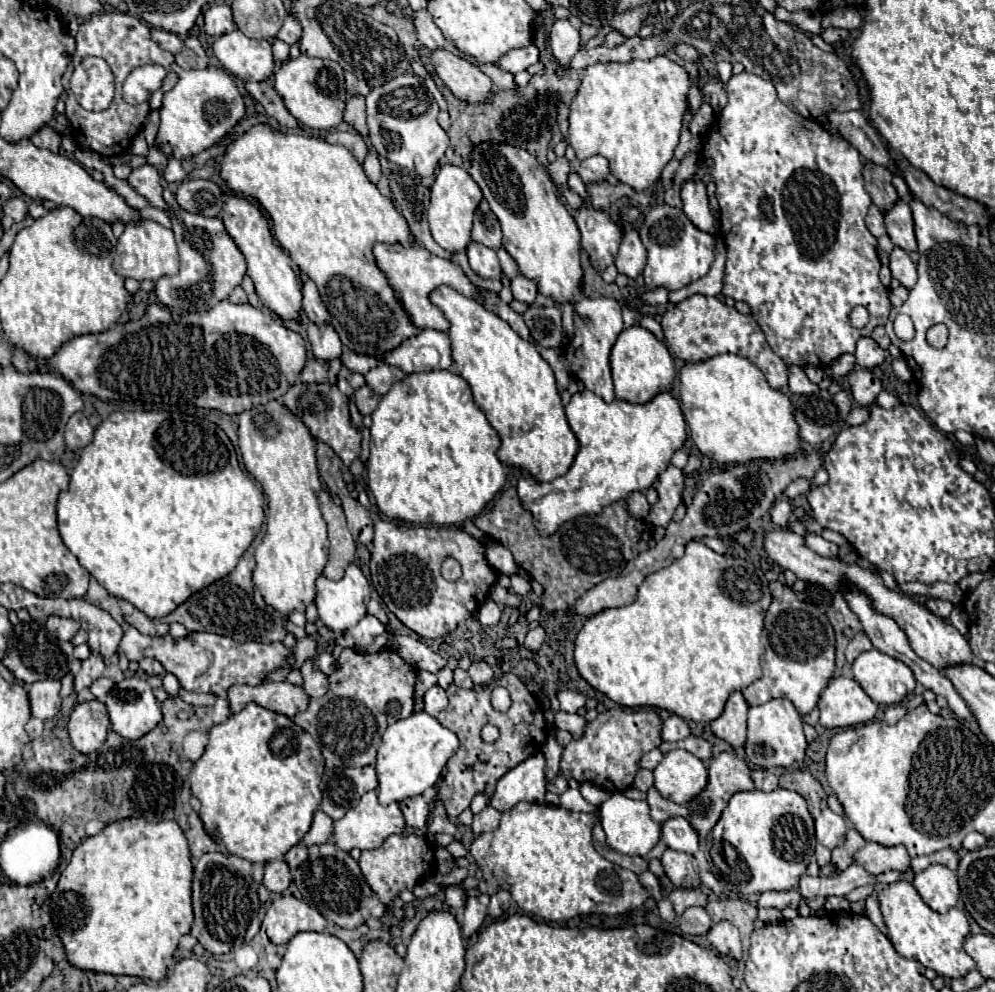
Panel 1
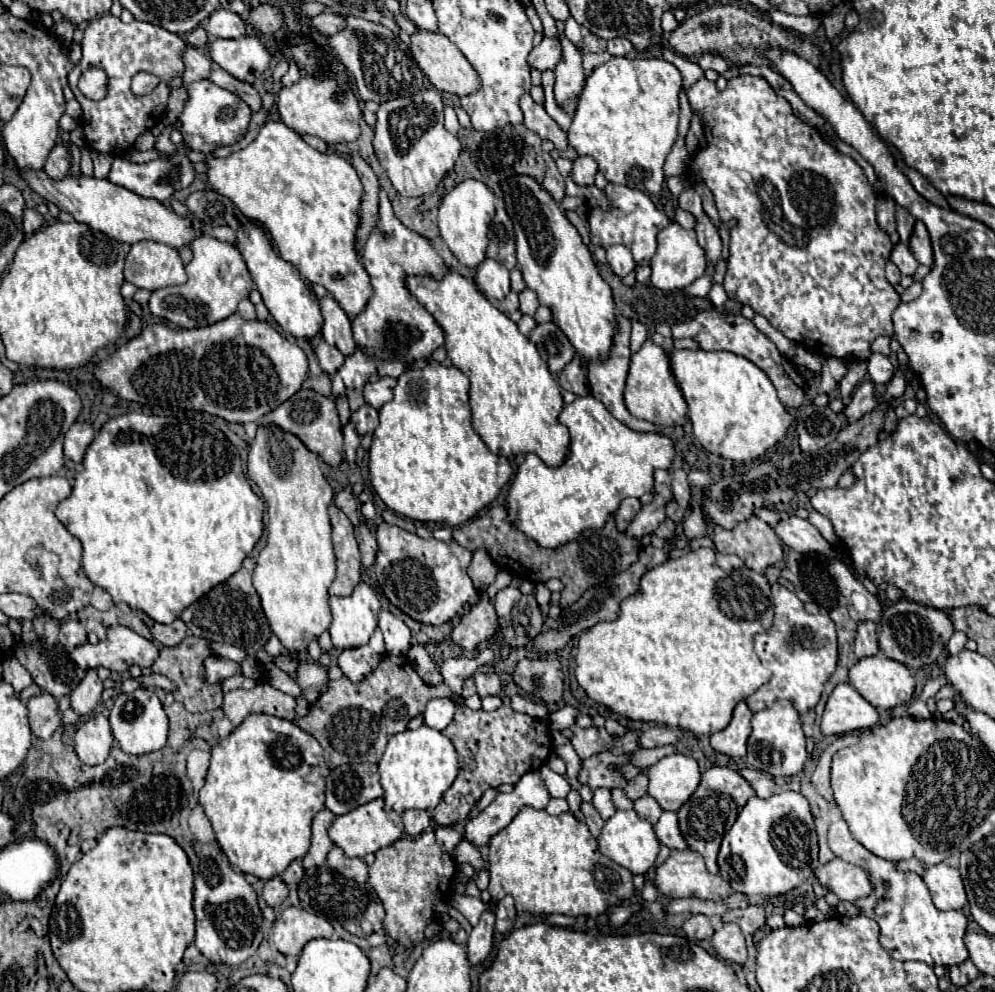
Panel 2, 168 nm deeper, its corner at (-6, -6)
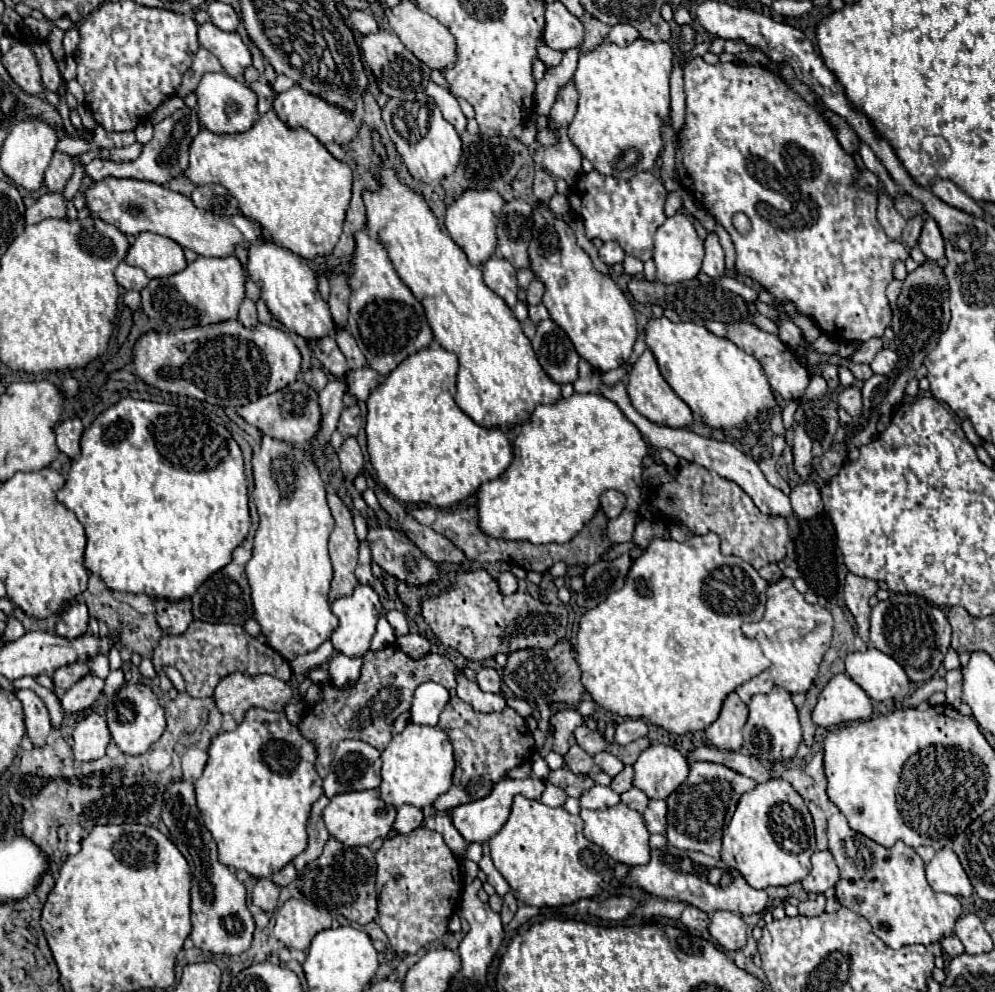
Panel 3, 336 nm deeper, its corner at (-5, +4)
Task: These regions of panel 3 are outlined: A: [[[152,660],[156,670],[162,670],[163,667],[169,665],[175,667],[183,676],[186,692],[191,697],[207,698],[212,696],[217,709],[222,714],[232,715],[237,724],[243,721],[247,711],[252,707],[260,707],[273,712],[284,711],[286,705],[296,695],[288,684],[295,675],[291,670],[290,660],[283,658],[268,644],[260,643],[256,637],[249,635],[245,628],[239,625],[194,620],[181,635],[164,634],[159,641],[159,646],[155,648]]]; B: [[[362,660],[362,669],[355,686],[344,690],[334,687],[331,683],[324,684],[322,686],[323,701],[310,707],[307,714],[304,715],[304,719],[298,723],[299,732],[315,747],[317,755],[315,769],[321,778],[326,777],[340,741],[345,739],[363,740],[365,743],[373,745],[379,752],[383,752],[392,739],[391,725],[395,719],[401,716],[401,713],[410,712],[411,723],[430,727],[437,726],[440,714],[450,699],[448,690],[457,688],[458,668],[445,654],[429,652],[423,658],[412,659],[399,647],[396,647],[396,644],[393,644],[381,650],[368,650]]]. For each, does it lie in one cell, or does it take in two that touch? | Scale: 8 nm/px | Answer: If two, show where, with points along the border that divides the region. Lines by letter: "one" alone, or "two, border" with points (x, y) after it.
A: two, border (287, 682), (266, 673), (251, 675), (236, 671), (227, 674), (216, 685), (212, 696)
B: two, border (448, 689), (433, 680), (421, 683), (412, 694), (410, 711)

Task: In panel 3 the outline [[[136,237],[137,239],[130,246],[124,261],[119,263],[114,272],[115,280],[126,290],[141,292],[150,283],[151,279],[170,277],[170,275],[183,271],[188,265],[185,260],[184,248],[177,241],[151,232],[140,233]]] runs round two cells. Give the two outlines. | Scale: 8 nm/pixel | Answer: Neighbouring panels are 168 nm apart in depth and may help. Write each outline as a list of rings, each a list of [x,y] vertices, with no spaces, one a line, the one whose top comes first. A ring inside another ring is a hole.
[[[151,232],[140,233],[136,237],[124,260],[143,269],[149,280],[170,277],[188,265],[184,248],[177,241]]]
[[[125,260],[119,263],[114,274],[117,283],[126,290],[141,292],[141,290],[150,283],[150,280],[147,275],[145,275],[143,269],[129,265]]]

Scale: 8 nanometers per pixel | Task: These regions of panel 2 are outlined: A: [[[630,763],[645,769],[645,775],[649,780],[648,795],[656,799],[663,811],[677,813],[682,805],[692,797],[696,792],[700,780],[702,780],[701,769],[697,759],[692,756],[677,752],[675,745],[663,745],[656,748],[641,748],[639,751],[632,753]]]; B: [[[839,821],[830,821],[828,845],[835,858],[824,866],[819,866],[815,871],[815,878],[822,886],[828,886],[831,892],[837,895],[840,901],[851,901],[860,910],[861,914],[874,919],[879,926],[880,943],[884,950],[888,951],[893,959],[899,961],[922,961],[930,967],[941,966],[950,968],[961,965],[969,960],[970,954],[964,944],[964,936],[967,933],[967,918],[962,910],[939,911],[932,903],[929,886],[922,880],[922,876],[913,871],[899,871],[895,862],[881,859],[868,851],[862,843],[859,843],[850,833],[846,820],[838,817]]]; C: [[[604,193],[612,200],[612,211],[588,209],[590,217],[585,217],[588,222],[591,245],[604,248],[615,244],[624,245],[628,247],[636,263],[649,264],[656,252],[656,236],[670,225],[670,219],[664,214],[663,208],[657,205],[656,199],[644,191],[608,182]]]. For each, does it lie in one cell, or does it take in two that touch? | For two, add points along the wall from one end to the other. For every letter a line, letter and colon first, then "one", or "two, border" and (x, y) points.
A: two, border (676, 752), (660, 758), (645, 770)
B: two, border (835, 858), (842, 858), (861, 866), (870, 877), (871, 892), (857, 899), (855, 903)
C: one

